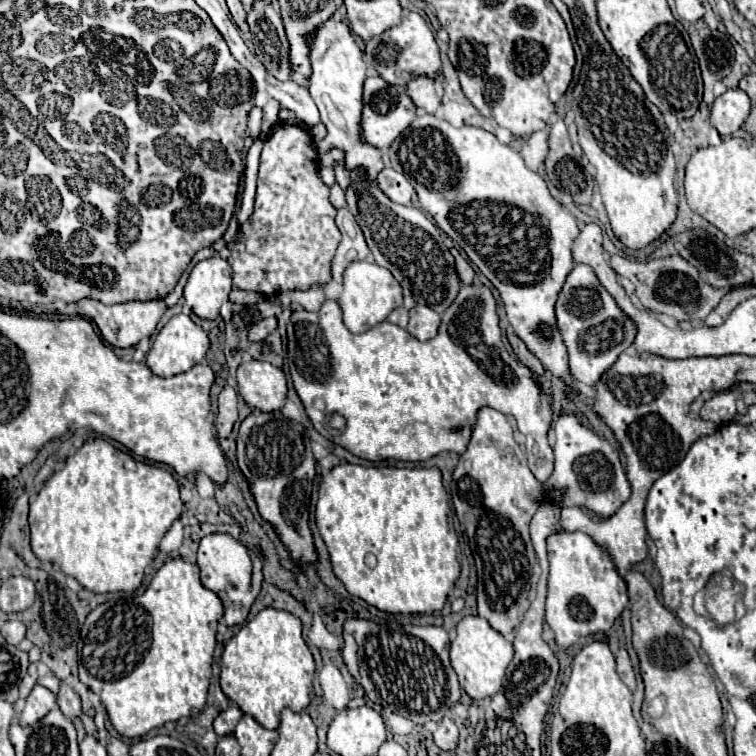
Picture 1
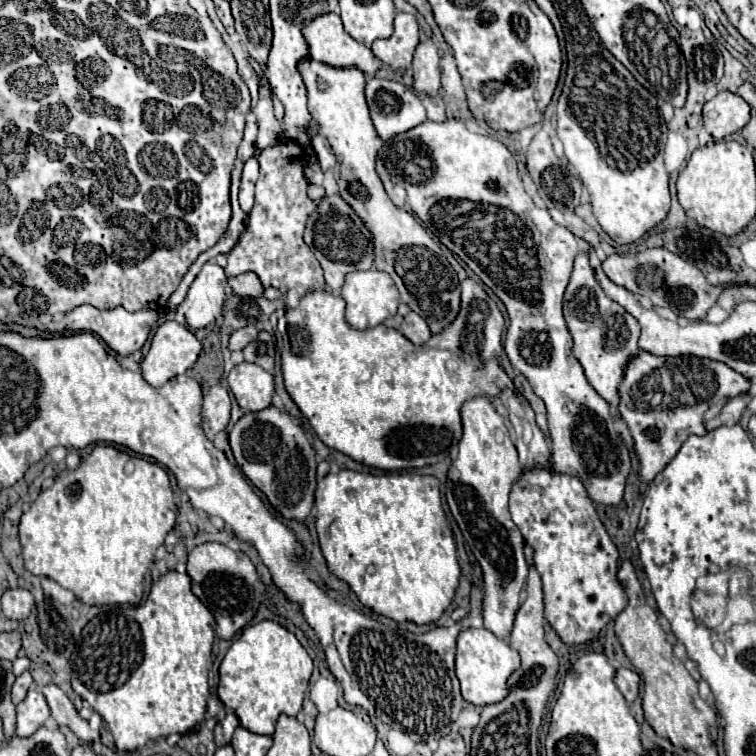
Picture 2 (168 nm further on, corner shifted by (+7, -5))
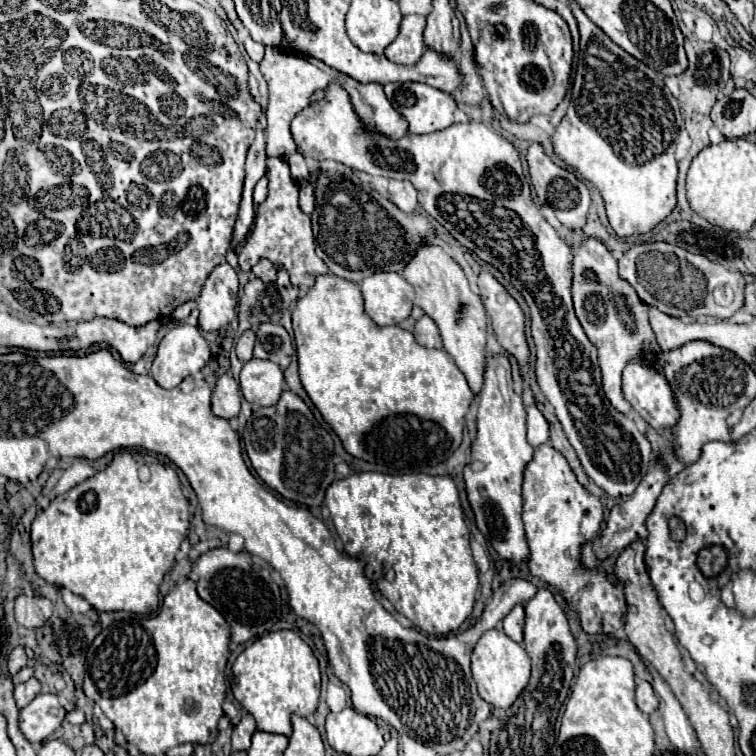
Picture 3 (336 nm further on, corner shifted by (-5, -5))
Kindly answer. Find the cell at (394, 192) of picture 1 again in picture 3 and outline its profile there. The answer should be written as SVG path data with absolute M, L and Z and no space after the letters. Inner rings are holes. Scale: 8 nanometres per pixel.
M390 179L388 195L390 195L392 203L398 205L398 209L402 209L402 211L406 211L406 213L416 211L416 203L418 203L418 201L416 201L416 189L414 189L412 183Z

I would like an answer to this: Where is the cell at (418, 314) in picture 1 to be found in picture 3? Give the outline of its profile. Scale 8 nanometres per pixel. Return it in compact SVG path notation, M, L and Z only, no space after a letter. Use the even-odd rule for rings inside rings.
M424 315L422 319L418 319L416 323L416 329L414 329L414 337L420 345L424 347L434 347L434 349L442 349L442 339L440 339L440 333L438 333L438 327L436 323Z

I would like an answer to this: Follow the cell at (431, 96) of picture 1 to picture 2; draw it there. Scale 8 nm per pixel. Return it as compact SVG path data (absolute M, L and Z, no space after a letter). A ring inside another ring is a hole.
M422 39L412 63L412 87L416 93L428 97L438 95L440 91L440 57L432 39Z

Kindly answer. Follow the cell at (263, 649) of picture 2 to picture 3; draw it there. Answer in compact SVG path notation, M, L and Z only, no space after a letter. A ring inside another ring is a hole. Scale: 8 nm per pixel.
M272 631L246 647L234 667L230 689L234 699L256 719L258 729L266 733L292 735L290 717L310 717L318 707L320 669L312 649L294 631Z

